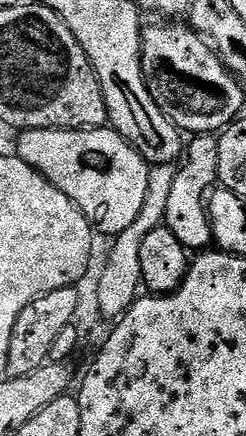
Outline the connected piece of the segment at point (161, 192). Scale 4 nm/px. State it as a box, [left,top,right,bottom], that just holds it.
[99,165,177,320]

